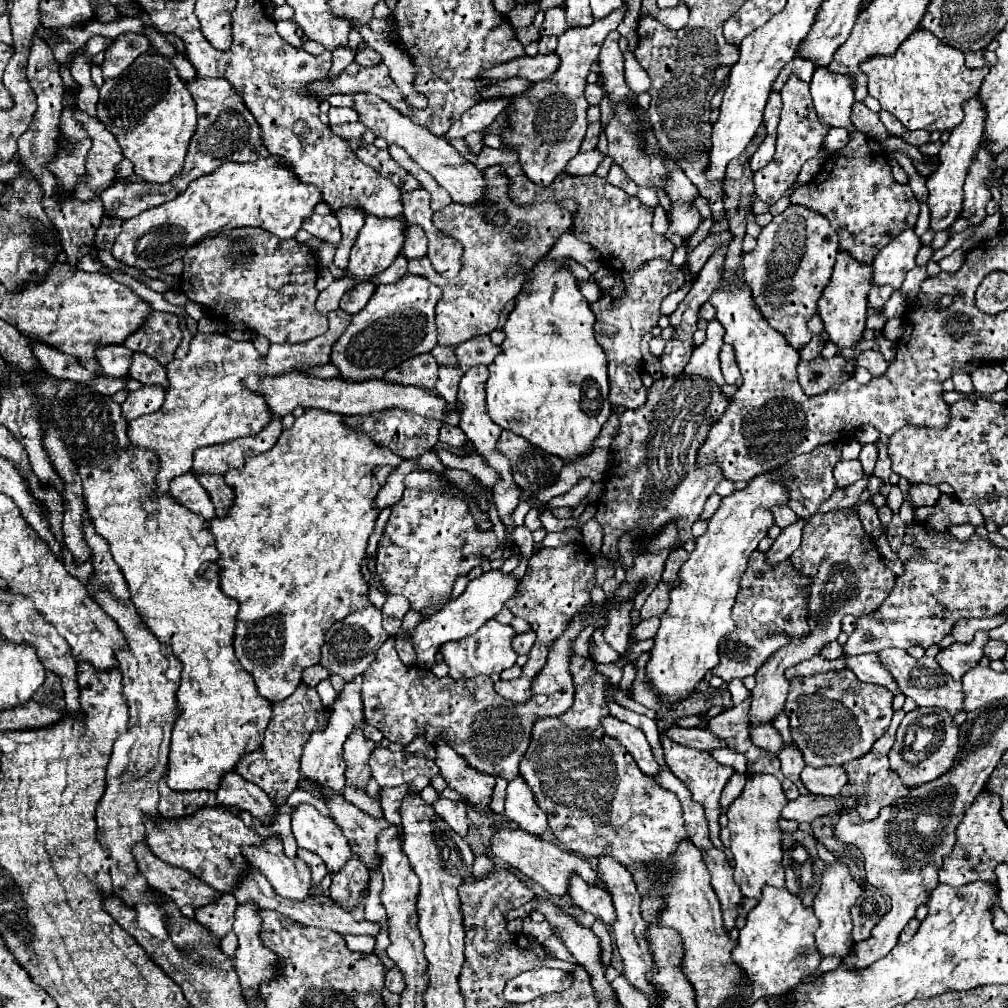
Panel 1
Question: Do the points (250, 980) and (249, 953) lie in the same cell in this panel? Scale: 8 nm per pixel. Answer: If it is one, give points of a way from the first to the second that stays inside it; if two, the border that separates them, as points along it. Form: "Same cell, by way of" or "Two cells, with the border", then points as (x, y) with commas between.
Same cell, by way of (247, 966)

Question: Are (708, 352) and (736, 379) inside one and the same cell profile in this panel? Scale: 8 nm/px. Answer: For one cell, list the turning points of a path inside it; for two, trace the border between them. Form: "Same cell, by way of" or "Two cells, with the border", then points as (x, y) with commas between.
Two cells, with the border (725, 343), (722, 346), (722, 349), (719, 353), (720, 368), (722, 371), (722, 376), (724, 376), (725, 384)

